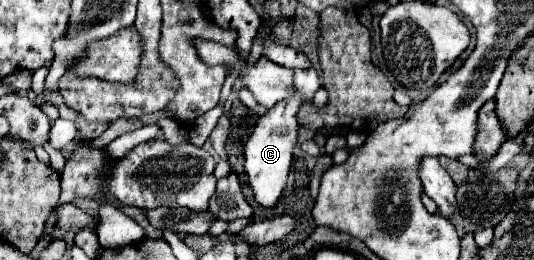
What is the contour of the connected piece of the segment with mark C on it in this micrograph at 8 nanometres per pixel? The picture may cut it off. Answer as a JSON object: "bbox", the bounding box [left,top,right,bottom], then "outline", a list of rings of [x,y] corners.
{"bbox":[245,68,321,206],"outline":[[[315,68],[295,70],[295,94],[293,94],[293,98],[279,102],[277,106],[267,110],[265,116],[257,118],[257,126],[253,128],[253,134],[245,144],[245,170],[249,176],[249,184],[253,188],[255,200],[261,206],[275,206],[283,188],[285,188],[287,174],[289,174],[289,168],[293,164],[293,150],[297,144],[297,130],[299,130],[295,114],[297,114],[299,106],[303,104],[303,100],[313,96],[319,90],[319,86],[321,84],[319,84]]]}

